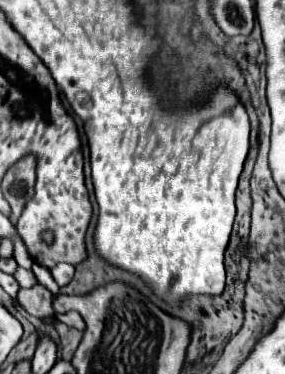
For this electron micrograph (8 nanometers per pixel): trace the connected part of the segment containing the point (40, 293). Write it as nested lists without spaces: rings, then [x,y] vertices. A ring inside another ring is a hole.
[[[40,284],[32,286],[30,290],[20,288],[16,300],[18,300],[18,304],[20,304],[28,314],[32,314],[34,318],[46,320],[46,318],[52,318],[52,316],[54,316],[52,294],[50,294],[50,290],[46,290],[46,288],[40,286]]]

